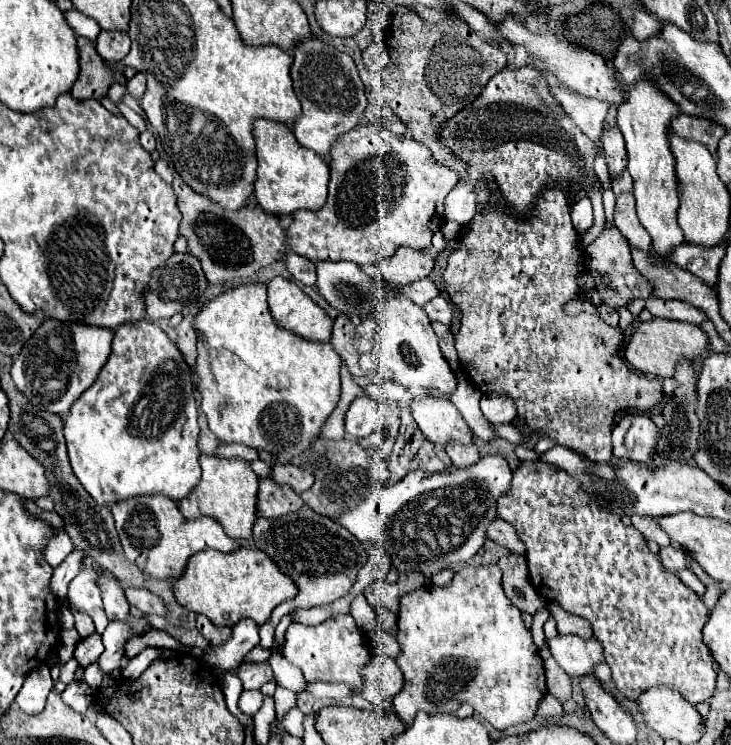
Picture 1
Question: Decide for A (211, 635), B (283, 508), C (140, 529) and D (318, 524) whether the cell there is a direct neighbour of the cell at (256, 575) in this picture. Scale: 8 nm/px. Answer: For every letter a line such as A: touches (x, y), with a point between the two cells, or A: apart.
A: touches (212, 621)
B: apart
C: touches (202, 551)
D: touches (283, 573)

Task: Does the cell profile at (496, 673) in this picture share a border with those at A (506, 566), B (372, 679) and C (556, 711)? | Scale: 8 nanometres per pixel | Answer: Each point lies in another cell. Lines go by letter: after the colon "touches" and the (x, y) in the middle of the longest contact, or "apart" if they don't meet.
A: touches (504, 591)
B: touches (403, 677)
C: touches (538, 703)

